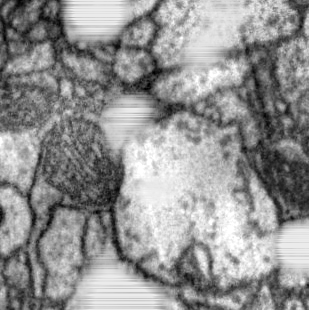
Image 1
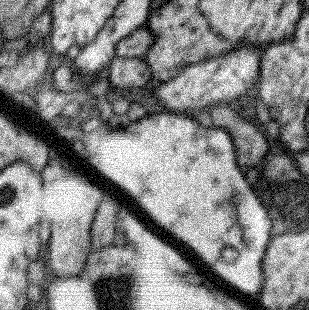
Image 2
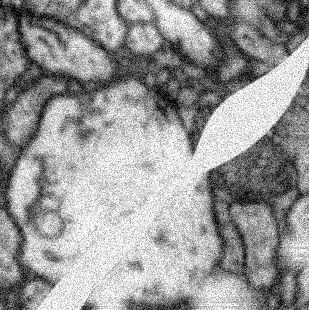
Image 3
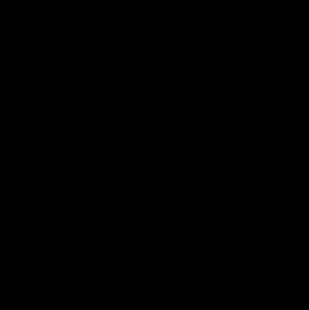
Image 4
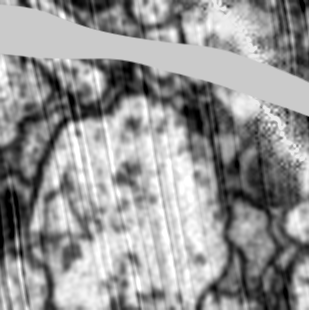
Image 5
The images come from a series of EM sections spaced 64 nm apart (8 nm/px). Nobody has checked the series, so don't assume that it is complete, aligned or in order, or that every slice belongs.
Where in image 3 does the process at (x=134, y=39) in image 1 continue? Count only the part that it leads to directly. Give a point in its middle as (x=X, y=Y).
(x=131, y=5)

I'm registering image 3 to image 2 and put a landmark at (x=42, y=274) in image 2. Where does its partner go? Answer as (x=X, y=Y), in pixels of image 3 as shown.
(x=285, y=294)

